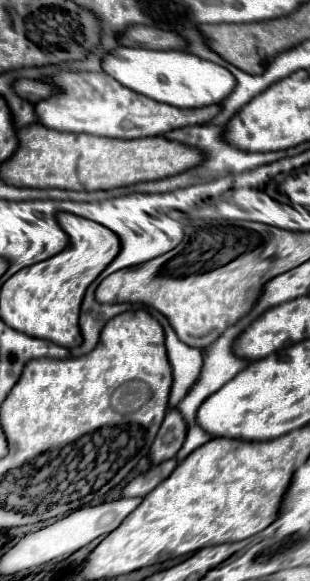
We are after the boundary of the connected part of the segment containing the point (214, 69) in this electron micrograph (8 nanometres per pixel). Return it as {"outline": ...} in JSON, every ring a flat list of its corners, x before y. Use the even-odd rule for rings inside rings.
{"outline":[[119,47,105,55,103,71,121,85,153,101,173,107,205,107,221,103,235,87,235,77,221,65,187,51,151,51,141,47]]}

